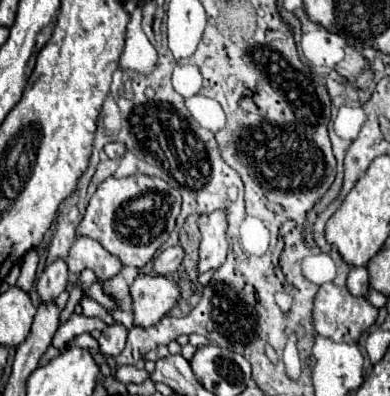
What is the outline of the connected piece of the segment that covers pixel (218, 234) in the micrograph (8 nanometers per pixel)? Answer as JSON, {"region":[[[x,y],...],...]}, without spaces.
{"region":[[[215,211],[211,215],[205,215],[205,219],[199,221],[201,231],[201,245],[199,245],[199,263],[197,271],[205,273],[209,269],[219,269],[225,263],[227,255],[227,219],[223,211]]]}

